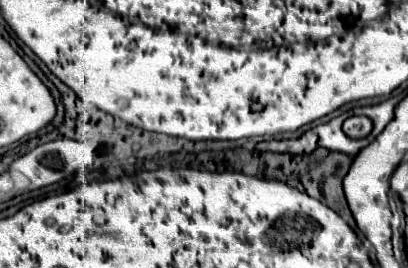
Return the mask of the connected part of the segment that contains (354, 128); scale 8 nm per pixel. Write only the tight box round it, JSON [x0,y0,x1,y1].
[342,117,372,139]

